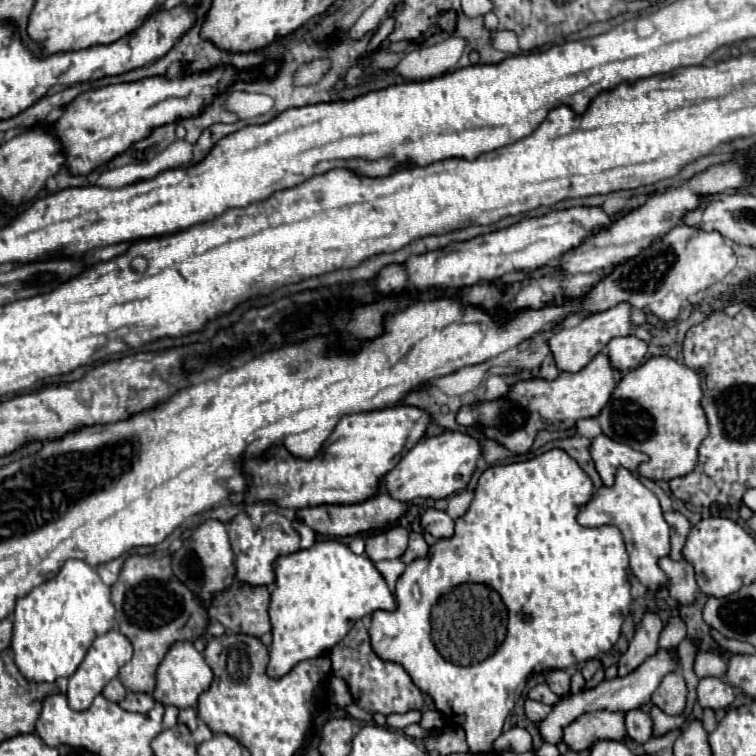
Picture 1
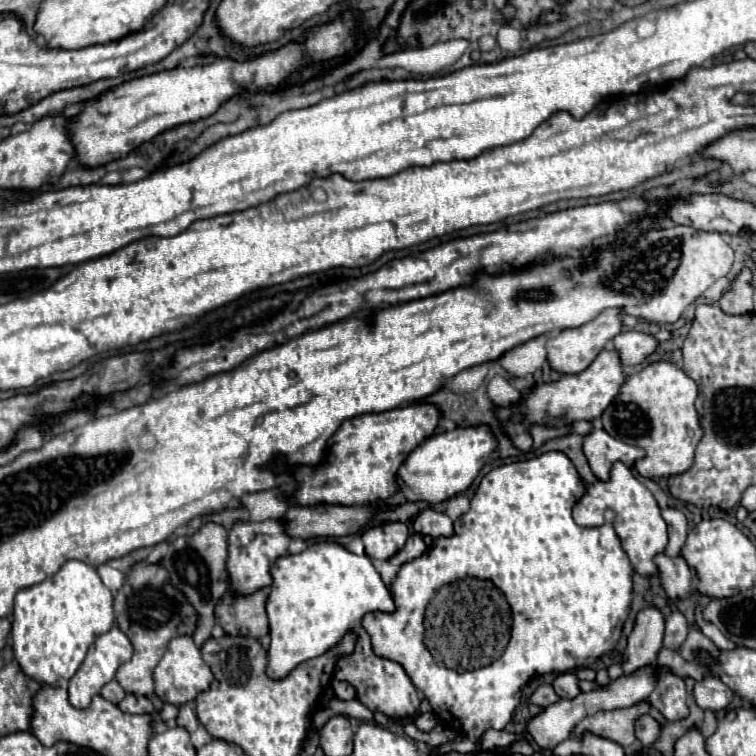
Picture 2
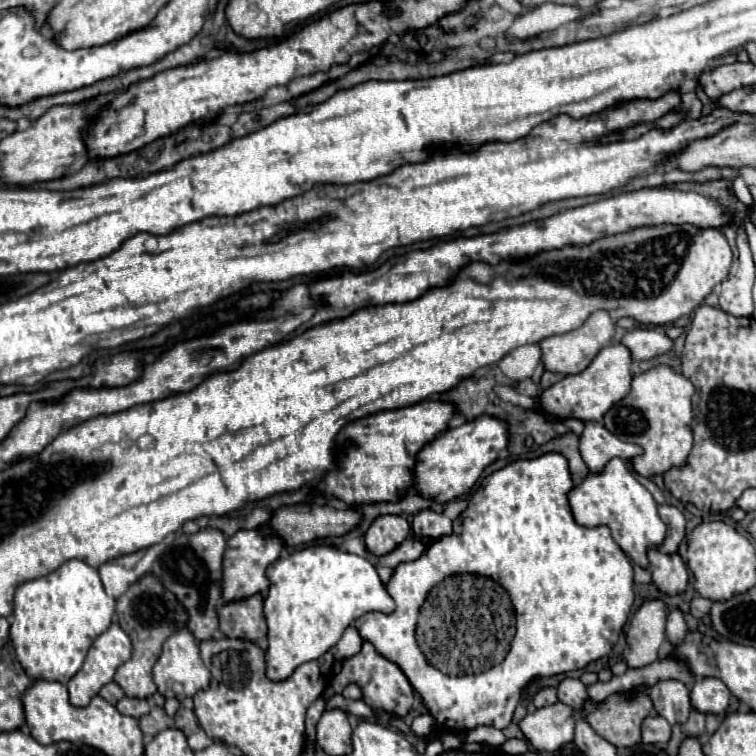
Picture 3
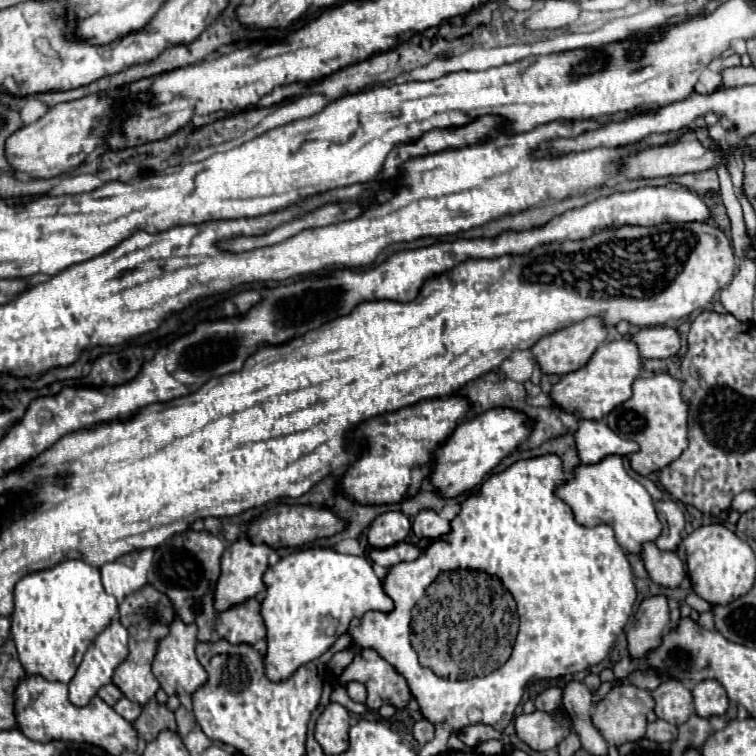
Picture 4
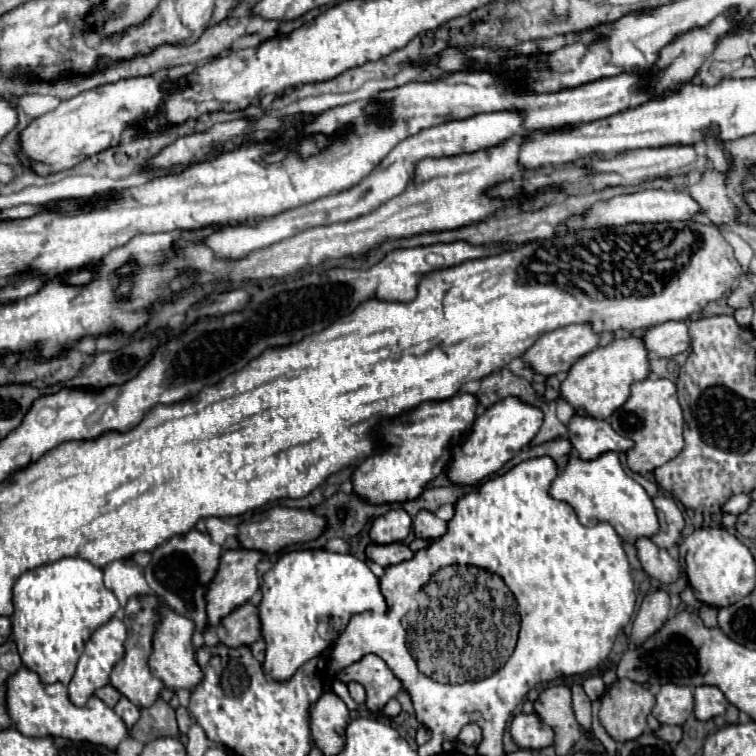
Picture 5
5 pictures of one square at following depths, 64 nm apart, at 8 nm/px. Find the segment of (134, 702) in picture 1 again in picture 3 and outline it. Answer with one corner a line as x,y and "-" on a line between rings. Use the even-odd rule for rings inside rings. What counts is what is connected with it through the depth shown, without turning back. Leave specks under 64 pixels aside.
122,698
118,704
116,704
116,710
124,716
132,716
132,718
140,718
144,716
150,708
148,708
148,702
146,700
136,700
136,698

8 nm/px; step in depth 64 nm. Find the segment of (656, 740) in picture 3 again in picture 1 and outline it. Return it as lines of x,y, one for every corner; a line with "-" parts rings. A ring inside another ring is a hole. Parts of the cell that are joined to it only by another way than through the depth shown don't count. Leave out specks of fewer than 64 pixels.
630,710
626,714
626,728
628,728
628,736
636,742
646,744
652,738
652,720
642,710

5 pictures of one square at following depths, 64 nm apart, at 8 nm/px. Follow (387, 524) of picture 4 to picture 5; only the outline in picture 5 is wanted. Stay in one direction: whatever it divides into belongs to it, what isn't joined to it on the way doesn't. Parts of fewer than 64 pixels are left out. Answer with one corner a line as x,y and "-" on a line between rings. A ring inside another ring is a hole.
390,510
378,518
374,518
370,528
370,538
374,544
392,544
404,542
410,536
412,518
406,510

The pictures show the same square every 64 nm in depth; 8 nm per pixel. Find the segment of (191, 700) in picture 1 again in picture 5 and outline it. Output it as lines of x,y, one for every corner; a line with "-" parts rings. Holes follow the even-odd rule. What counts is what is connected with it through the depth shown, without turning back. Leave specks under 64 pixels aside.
160,602
160,608
164,608
164,620
160,620
160,624
156,626
156,636
152,638
152,656
148,658
148,666
152,668
152,674
164,682
166,688
192,690
202,680
202,670
194,660
194,646
192,646
194,624
192,620
188,620
188,616
172,612
172,608
168,608
164,602

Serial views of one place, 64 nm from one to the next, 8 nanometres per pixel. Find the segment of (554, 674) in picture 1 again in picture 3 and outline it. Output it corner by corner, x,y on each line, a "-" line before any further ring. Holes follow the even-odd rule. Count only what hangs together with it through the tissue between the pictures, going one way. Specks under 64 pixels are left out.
564,678
558,686
558,700
562,704
568,704
570,708
574,708
578,712
586,706
586,702
590,698
588,698
586,686
578,678

